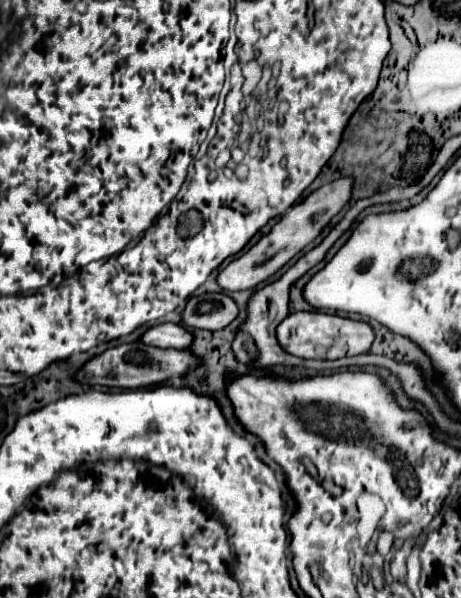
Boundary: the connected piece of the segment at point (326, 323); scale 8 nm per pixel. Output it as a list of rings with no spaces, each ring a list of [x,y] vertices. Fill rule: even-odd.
[[[299,311],[285,317],[285,321],[277,327],[277,339],[287,353],[301,359],[341,359],[369,351],[375,339],[375,331],[365,321],[353,321],[321,311]]]

